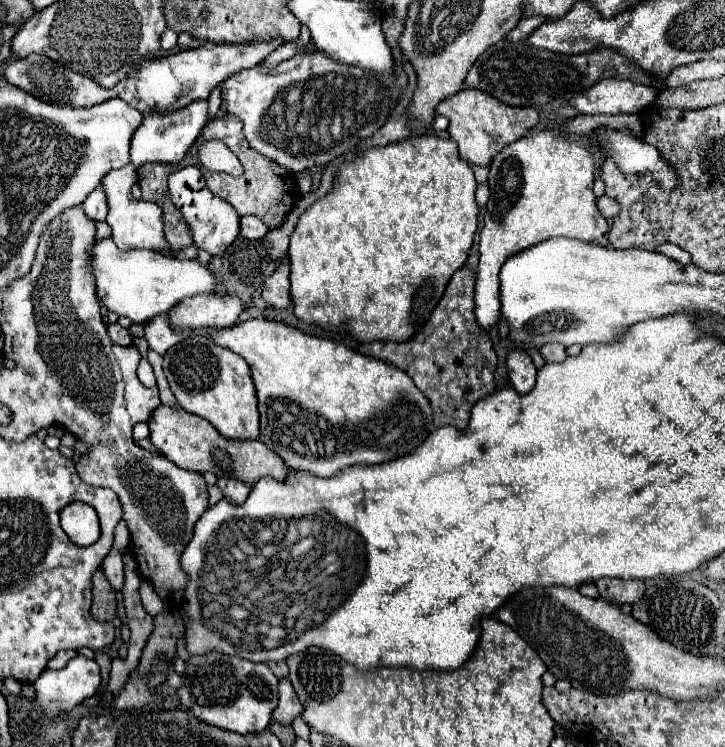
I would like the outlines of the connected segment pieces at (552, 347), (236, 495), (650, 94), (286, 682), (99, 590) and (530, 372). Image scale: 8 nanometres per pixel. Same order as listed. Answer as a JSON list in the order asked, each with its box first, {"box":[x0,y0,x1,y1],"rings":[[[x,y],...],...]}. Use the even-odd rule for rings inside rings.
[{"box":[539,344,567,364],"rings":[[[545,344],[539,348],[539,352],[547,364],[549,362],[563,362],[567,358],[565,346],[561,346],[561,344]]]},{"box":[217,478,251,506],"rings":[[[219,478],[219,480],[217,480],[217,486],[219,486],[219,490],[223,492],[223,496],[225,496],[229,502],[237,504],[237,506],[241,506],[241,504],[247,500],[249,492],[251,492],[251,486],[249,486],[249,484],[239,482],[239,480],[235,480],[235,478]]]},{"box":[567,78,657,114],"rings":[[[605,78],[587,92],[567,98],[567,104],[573,106],[579,114],[623,114],[639,112],[641,108],[653,104],[657,90],[643,86],[631,80]]]},{"box":[273,676,303,724],"rings":[[[287,676],[279,678],[279,704],[273,710],[273,718],[281,724],[291,724],[293,718],[299,716],[301,712],[303,712],[303,704],[299,702],[299,698],[291,686],[291,680]]]},{"box":[91,568,115,622],"rings":[[[97,568],[95,574],[93,574],[93,606],[91,606],[91,614],[97,616],[97,620],[101,620],[101,622],[113,620],[113,616],[115,616],[115,590],[107,582],[101,568]]]},{"box":[507,352,537,394],"rings":[[[511,352],[507,356],[509,384],[517,394],[527,394],[535,386],[537,370],[525,352]]]}]

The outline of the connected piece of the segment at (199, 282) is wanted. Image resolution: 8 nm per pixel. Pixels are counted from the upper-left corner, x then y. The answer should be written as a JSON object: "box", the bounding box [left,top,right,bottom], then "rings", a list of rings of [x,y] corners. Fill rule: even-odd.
{"box":[91,238,221,324],"rings":[[[111,238],[95,242],[91,250],[91,268],[95,274],[97,296],[107,310],[127,316],[135,324],[145,324],[157,314],[165,314],[171,306],[197,294],[215,294],[221,278],[203,266],[197,258],[179,260],[155,250],[119,250]]]}

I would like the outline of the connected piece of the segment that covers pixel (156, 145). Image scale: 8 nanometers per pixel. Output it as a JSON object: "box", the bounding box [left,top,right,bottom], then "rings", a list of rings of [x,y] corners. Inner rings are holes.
{"box":[131,100,207,168],"rings":[[[195,100],[193,104],[177,110],[177,112],[147,112],[141,128],[133,134],[131,140],[131,164],[139,168],[139,164],[159,162],[159,164],[179,164],[179,160],[193,146],[203,126],[207,124],[207,100]]]}

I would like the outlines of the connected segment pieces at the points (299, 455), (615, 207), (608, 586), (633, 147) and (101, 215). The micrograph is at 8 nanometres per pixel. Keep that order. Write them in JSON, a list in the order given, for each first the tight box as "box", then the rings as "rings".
[{"box":[213,318,435,478],"rings":[[[253,318],[225,330],[217,330],[213,340],[245,358],[257,384],[261,440],[273,448],[291,470],[305,470],[321,478],[335,476],[349,466],[375,466],[411,454],[435,430],[429,400],[399,368],[379,358],[353,352],[341,342],[303,334],[293,326]]]},{"box":[597,196,619,220],"rings":[[[607,196],[597,198],[597,206],[599,206],[601,214],[603,214],[607,220],[611,220],[611,218],[615,218],[615,216],[619,214],[619,204],[617,204],[617,200],[613,200],[613,198],[607,198]]]},{"box":[595,578,645,604],"rings":[[[601,578],[595,582],[603,600],[613,604],[633,604],[641,600],[645,592],[643,580],[619,580],[619,578]]]},{"box":[595,128,677,190],"rings":[[[611,128],[595,130],[599,140],[607,142],[607,150],[623,172],[631,174],[651,174],[663,190],[671,190],[677,184],[677,174],[669,164],[659,156],[657,148],[649,146],[643,140],[637,140],[627,130],[617,132]]]},{"box":[81,188,107,222],"rings":[[[95,188],[81,206],[83,206],[85,214],[89,216],[89,220],[93,220],[93,222],[101,222],[107,216],[107,200],[105,200],[105,194],[101,188]]]}]

